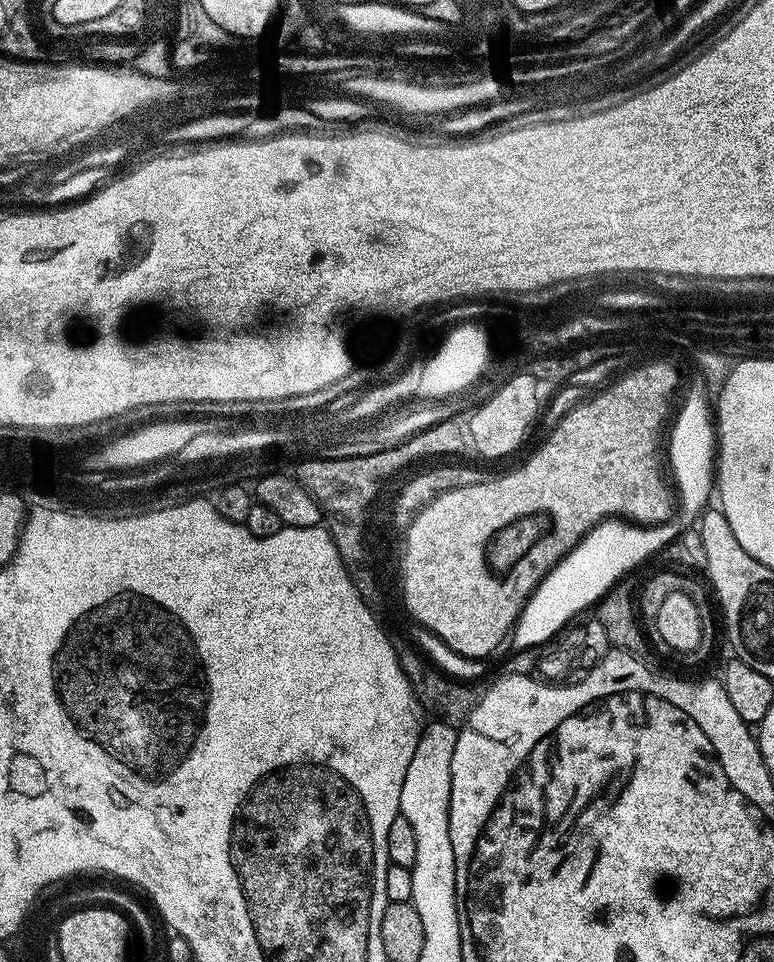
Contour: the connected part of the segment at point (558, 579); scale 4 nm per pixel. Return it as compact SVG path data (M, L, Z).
M677 511L671 520L646 527L620 518L599 522L548 572L543 582L532 592L510 633L510 644L518 650L541 647L554 633L599 603L601 597L625 577L624 574L668 545L680 532L682 534L691 529L700 516L699 512Z

